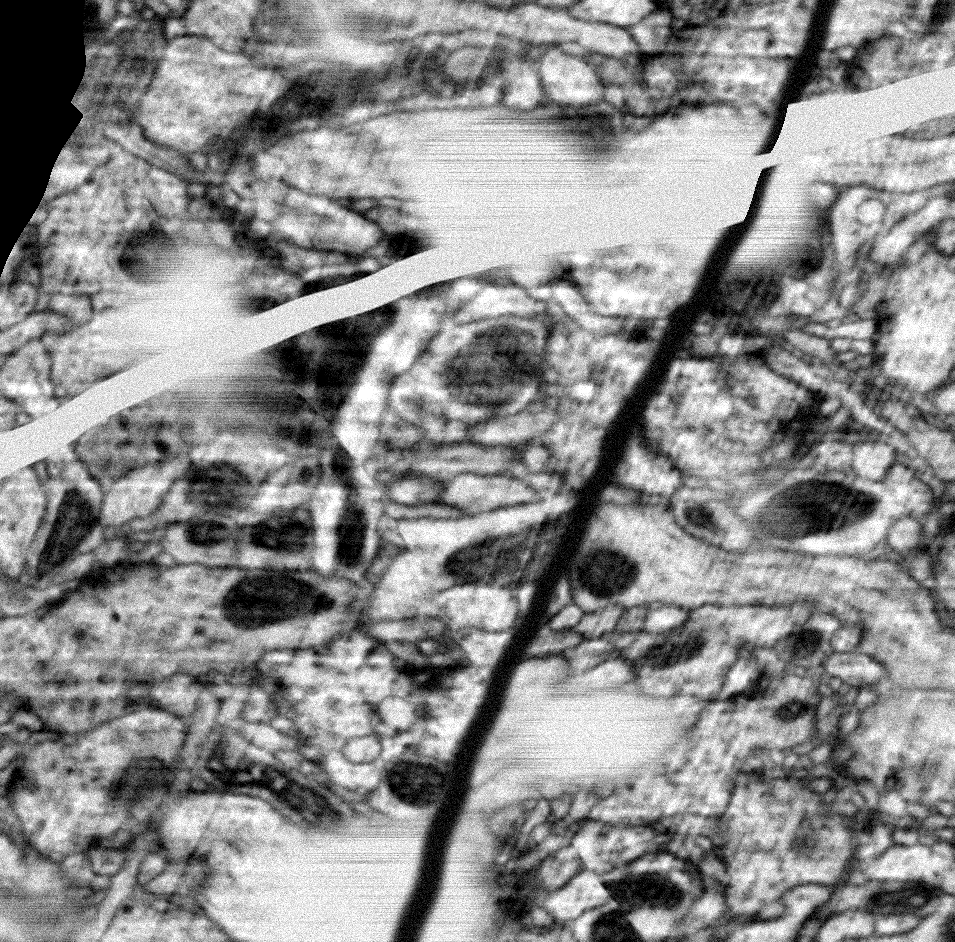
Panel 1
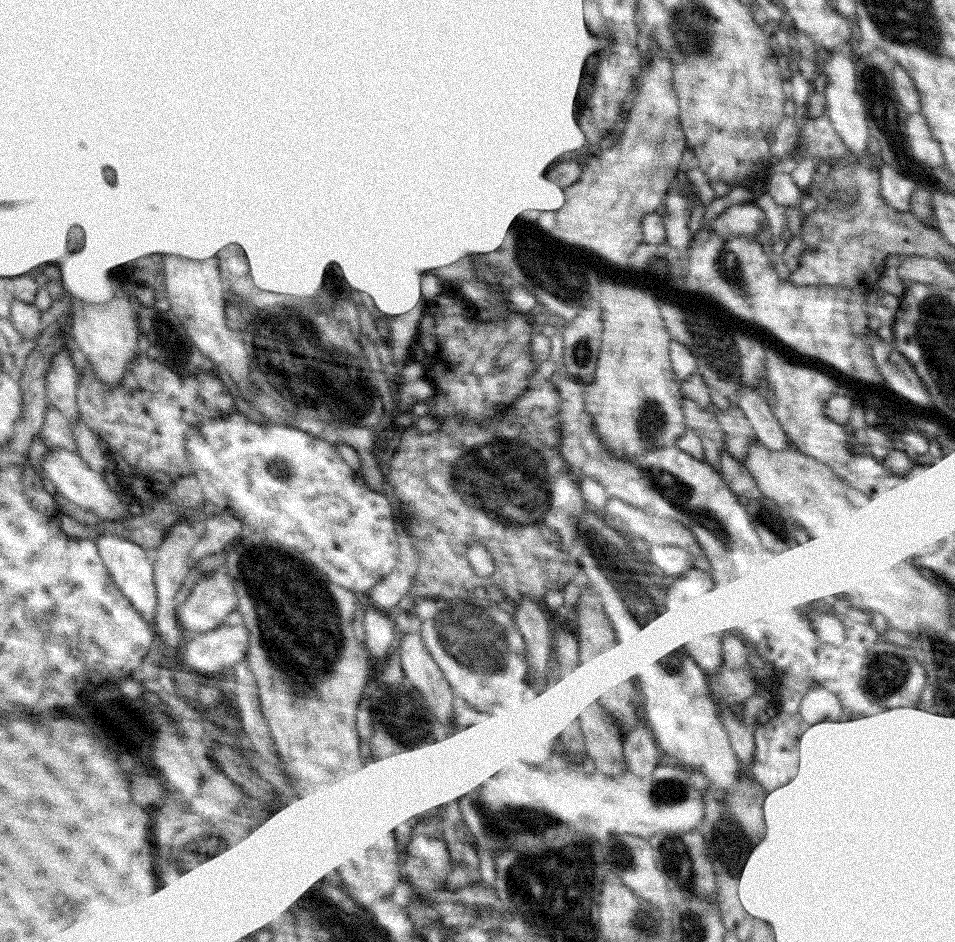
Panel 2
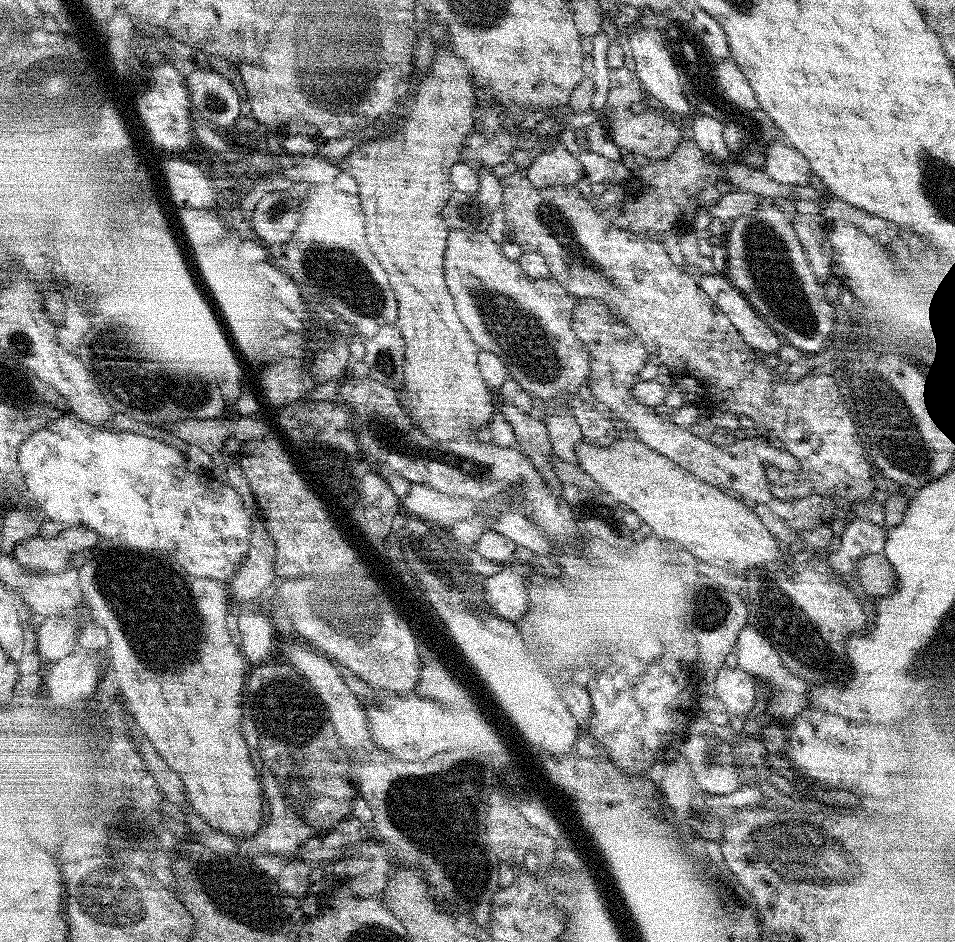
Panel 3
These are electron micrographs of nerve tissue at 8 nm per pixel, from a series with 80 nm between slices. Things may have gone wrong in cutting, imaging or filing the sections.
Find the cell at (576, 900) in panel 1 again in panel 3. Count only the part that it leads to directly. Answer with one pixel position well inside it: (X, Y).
(756, 332)

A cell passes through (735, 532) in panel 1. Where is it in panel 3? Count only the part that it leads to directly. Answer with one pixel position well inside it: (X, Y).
(385, 353)

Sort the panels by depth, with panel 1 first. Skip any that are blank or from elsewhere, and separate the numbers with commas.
1, 2, 3

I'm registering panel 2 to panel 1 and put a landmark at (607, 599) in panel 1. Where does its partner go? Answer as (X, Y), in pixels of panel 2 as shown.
(673, 416)

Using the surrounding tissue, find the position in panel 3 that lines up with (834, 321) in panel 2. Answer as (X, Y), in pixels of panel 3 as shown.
(660, 261)

